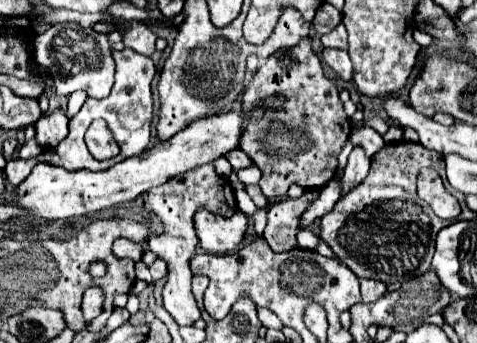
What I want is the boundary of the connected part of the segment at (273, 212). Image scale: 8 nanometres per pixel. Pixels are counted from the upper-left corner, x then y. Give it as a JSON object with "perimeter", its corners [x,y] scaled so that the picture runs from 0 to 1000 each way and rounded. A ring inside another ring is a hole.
{"perimeter":[[[648,551],[627,580],[593,580],[564,598],[560,615],[560,662],[556,662],[556,703],[581,738],[623,726],[623,668],[627,633],[644,609],[644,598],[665,580],[669,557]]]}

